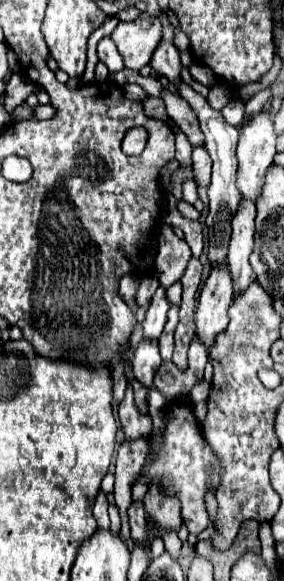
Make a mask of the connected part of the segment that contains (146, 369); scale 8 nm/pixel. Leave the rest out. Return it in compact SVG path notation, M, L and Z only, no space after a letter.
M143 339L137 349L133 351L131 357L131 367L133 367L133 377L143 385L143 387L153 387L153 375L161 365L159 357L159 345L157 341L147 341Z

